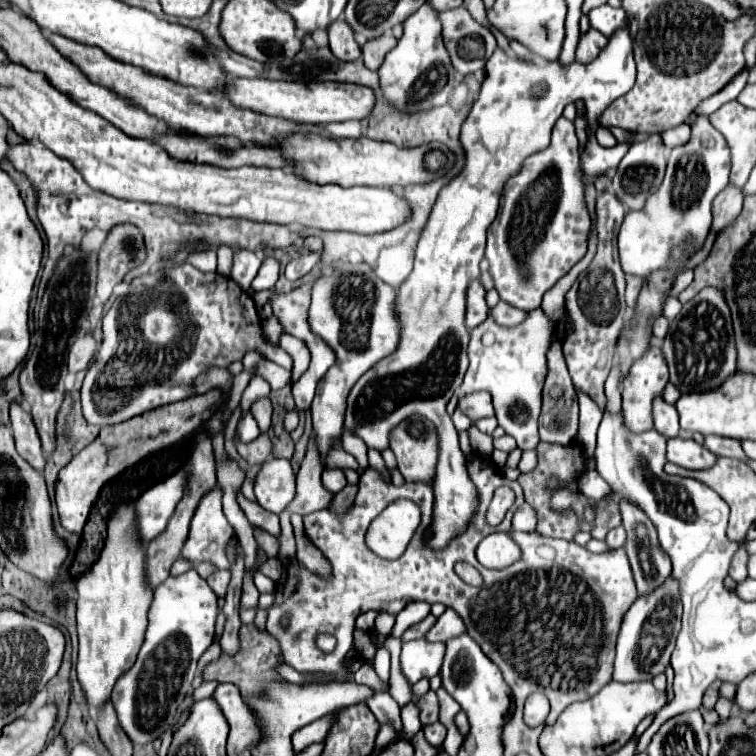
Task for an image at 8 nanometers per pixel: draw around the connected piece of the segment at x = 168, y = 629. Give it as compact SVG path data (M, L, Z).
M197 571L169 577L155 589L143 647L135 665L119 677L111 695L117 719L133 745L143 747L153 743L173 725L179 705L191 689L197 661L207 651L209 643L213 643L219 611L217 595L207 581L197 575Z

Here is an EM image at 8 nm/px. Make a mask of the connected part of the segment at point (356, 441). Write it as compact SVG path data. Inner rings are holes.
M345 431L341 445L343 445L343 449L347 453L351 453L359 461L359 467L361 469L367 467L367 445L359 437L355 437L351 431Z

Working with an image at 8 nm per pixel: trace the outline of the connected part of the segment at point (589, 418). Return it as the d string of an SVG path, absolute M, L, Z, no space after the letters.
M577 389L577 399L579 399L579 435L577 441L583 447L585 453L593 453L595 449L595 435L597 435L597 427L601 423L603 413L599 411L599 407L595 405L595 401L583 393L581 389Z

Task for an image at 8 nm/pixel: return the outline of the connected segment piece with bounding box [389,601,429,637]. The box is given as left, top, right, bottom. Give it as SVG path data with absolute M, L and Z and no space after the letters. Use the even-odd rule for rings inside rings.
M413 601L413 603L409 603L403 611L397 613L397 623L395 623L395 627L393 627L389 637L401 637L401 633L407 627L423 621L423 617L427 613L429 613L429 603L425 603L425 601Z

